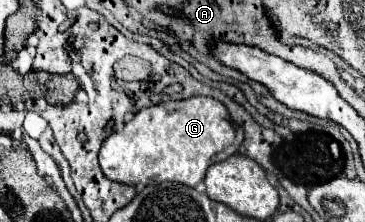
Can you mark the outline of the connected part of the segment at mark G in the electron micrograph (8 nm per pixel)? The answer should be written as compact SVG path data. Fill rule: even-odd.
M189 97L183 101L165 101L141 109L125 123L121 131L109 135L99 153L99 165L105 177L127 185L149 185L173 181L197 187L207 169L237 153L245 131L231 121L227 107L213 97Z

